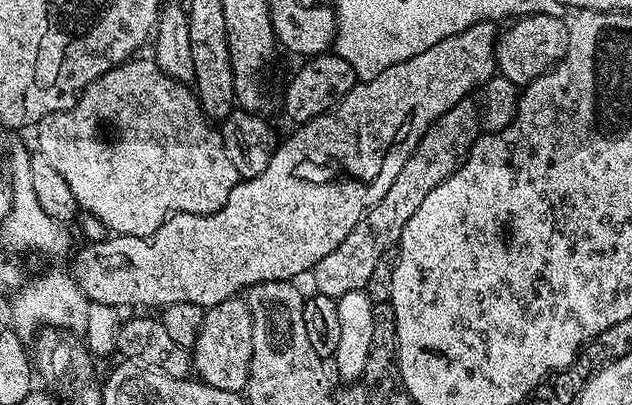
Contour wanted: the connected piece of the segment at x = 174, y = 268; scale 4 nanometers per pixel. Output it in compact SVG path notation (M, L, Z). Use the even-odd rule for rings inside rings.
M490 22L473 24L468 26L463 32L452 34L436 46L428 46L424 54L416 54L416 58L408 58L408 62L396 62L396 66L388 66L388 70L380 70L376 78L364 80L355 83L354 89L338 103L335 108L312 118L306 124L297 125L293 130L294 133L284 139L277 145L271 154L270 161L260 174L251 180L239 179L238 185L228 194L228 202L218 212L212 214L184 214L176 212L169 216L156 231L147 236L119 236L111 235L109 238L103 238L87 243L87 248L82 248L78 252L78 257L74 260L72 275L74 281L80 286L80 290L86 295L86 299L91 305L98 304L135 304L138 310L161 310L167 308L169 304L195 304L204 310L216 306L226 299L232 299L239 294L245 293L254 284L263 284L264 282L276 282L277 280L293 281L294 276L304 277L317 266L326 254L332 253L340 242L352 233L352 228L369 211L372 210L378 202L385 198L388 188L395 182L396 176L400 174L404 167L404 162L408 161L410 152L416 150L417 144L425 136L425 132L440 118L448 109L456 106L466 97L471 95L473 88L481 89L491 77L495 75L496 65L494 63L494 45L496 43L495 25Z

